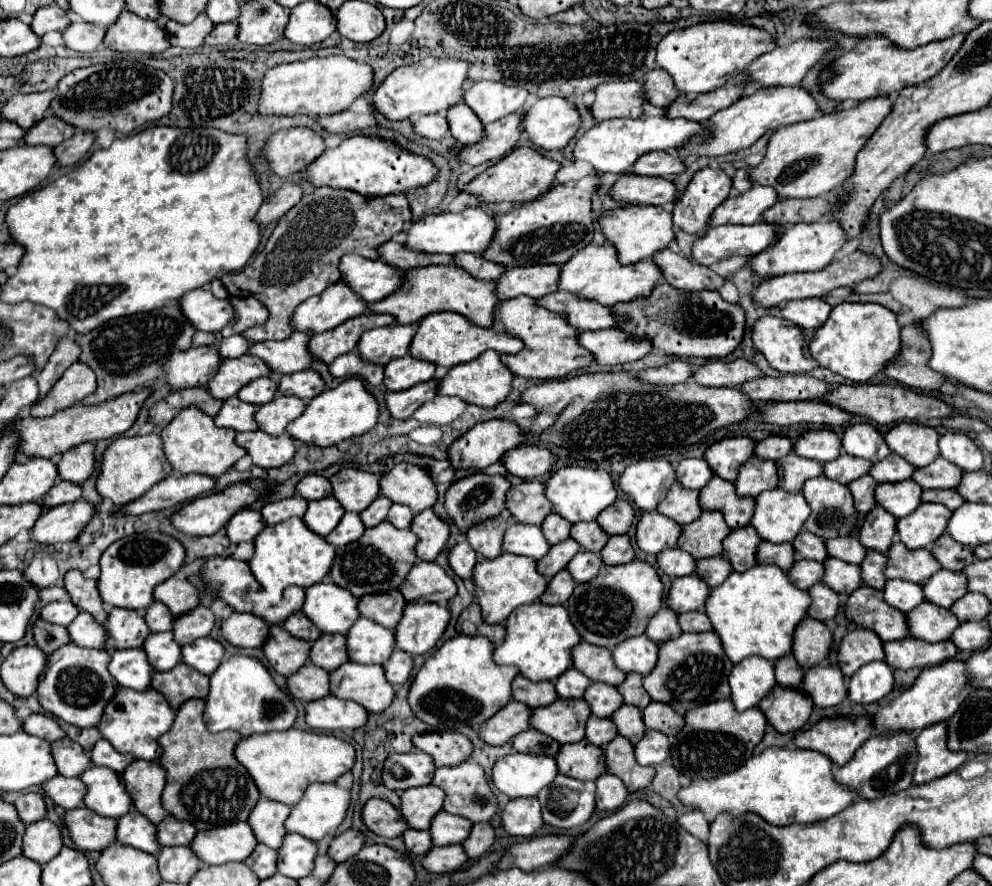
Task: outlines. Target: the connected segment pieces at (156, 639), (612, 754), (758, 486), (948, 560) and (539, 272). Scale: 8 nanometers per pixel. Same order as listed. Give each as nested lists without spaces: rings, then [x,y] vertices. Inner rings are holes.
[[[172,632],[150,634],[144,642],[144,650],[156,670],[172,670],[176,664],[182,662],[180,644],[176,644]]]
[[[616,736],[606,748],[606,772],[616,774],[630,792],[646,788],[654,780],[652,766],[640,766],[634,758],[634,744],[624,738]]]
[[[752,456],[738,474],[736,480],[736,492],[740,496],[752,496],[756,498],[764,490],[772,490],[778,486],[778,470],[772,460],[764,460],[758,456]]]
[[[942,534],[934,542],[932,554],[936,556],[936,560],[940,560],[942,568],[952,570],[952,572],[964,570],[974,560],[974,552],[968,550],[964,544],[956,544],[956,540],[952,540],[952,536],[948,534]]]
[[[552,264],[506,268],[504,276],[496,280],[494,292],[500,300],[510,300],[520,294],[540,298],[544,294],[556,292],[558,276],[560,276],[560,266]]]

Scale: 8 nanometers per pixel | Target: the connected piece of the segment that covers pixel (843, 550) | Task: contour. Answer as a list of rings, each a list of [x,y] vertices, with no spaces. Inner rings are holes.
[[[840,536],[834,540],[826,540],[826,548],[832,558],[844,560],[848,564],[860,564],[868,552],[856,536]]]

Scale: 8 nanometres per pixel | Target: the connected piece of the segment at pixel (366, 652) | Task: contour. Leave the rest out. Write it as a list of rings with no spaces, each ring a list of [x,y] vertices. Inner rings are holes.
[[[358,618],[346,638],[348,658],[358,664],[384,664],[396,648],[394,630],[388,630],[368,618]]]

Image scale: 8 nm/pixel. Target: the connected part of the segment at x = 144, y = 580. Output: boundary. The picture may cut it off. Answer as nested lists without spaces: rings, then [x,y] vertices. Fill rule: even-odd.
[[[142,532],[116,540],[100,560],[102,574],[98,578],[98,590],[102,600],[112,608],[148,608],[154,602],[154,588],[184,566],[184,556],[184,546],[174,536],[162,532]]]

